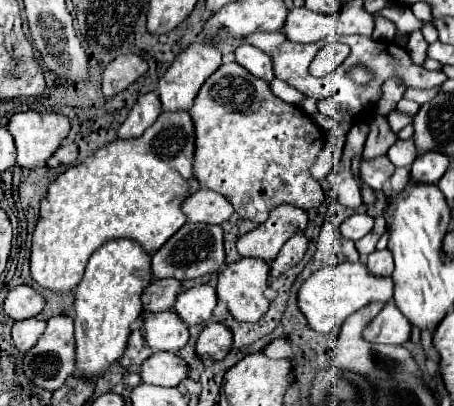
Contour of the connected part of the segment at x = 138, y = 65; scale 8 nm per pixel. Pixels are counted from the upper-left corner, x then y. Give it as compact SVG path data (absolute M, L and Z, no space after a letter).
M126 55L126 57L116 57L102 75L102 93L106 99L112 99L114 95L122 93L128 85L132 85L138 77L142 77L148 71L148 65L144 59Z

